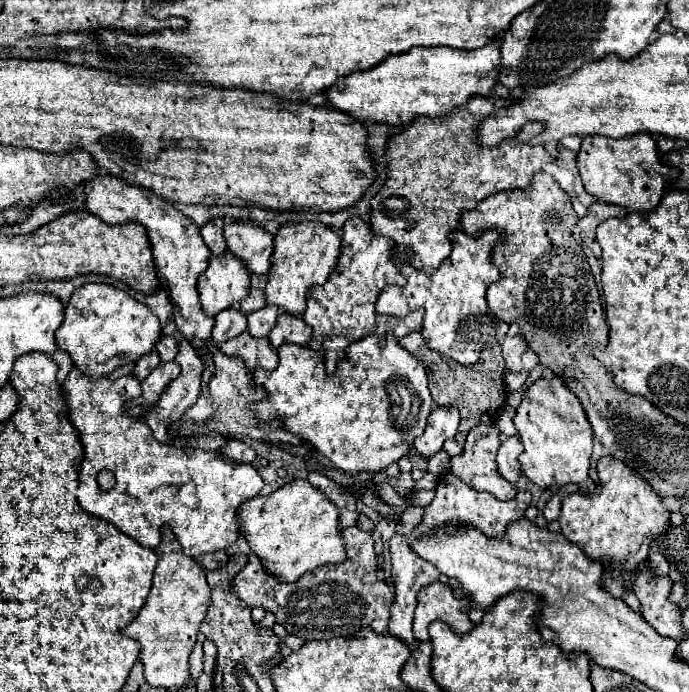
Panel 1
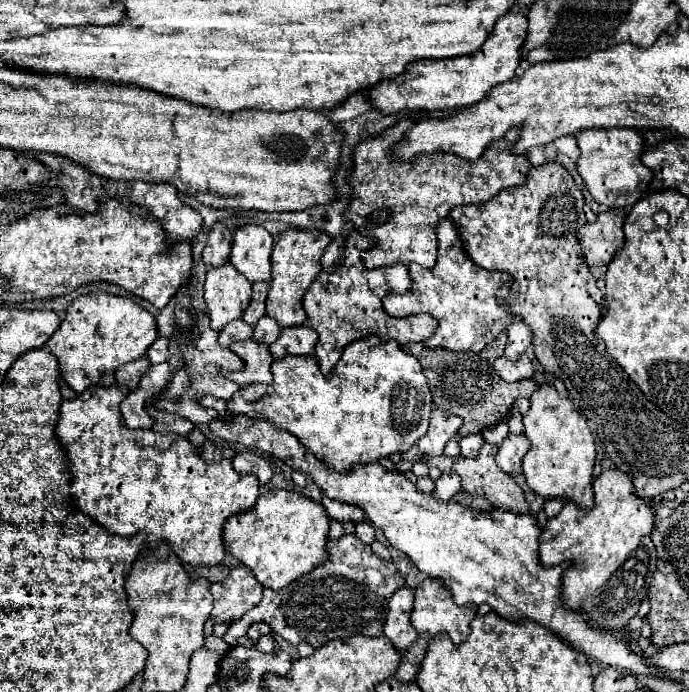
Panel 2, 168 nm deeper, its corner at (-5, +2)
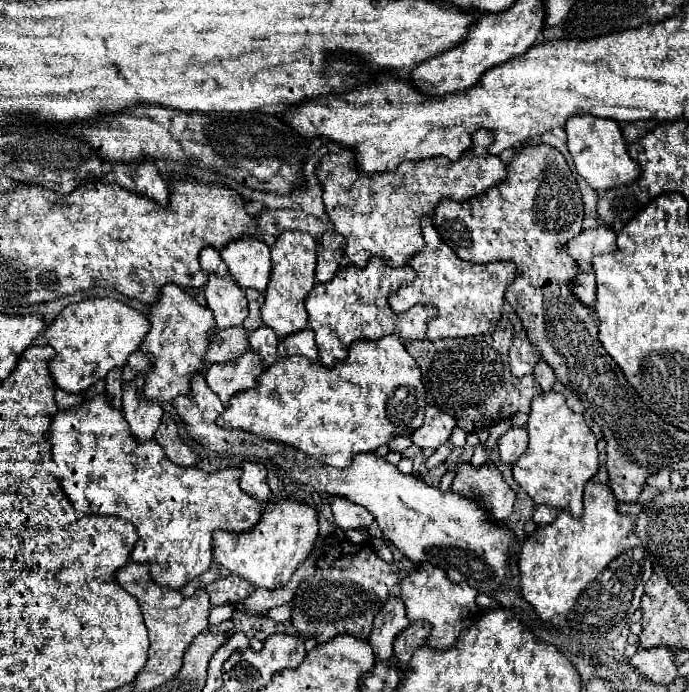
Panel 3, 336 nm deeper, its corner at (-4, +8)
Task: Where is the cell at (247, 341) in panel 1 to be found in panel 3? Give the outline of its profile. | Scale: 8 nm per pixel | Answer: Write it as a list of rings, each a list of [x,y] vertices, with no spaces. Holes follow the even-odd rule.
[[[247,350],[233,362],[211,364],[205,372],[205,380],[207,380],[209,388],[227,406],[229,398],[233,394],[237,394],[241,390],[249,390],[251,386],[257,386],[259,374],[263,374],[263,370],[265,370],[265,366],[259,360],[259,356],[253,350]]]

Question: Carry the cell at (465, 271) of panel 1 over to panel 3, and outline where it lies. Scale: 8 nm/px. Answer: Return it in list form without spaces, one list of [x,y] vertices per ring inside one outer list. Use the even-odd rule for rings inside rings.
[[[431,216],[421,218],[421,230],[425,238],[425,250],[419,252],[415,258],[411,258],[409,266],[417,272],[419,290],[423,290],[423,298],[427,298],[427,306],[439,310],[437,318],[429,322],[427,340],[465,338],[465,336],[493,332],[501,318],[505,290],[515,278],[515,264],[513,262],[473,264],[461,260],[439,238]]]

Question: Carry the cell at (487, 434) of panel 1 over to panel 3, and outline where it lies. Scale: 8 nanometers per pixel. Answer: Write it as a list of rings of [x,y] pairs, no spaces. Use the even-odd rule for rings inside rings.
[[[489,458],[481,466],[457,462],[455,474],[457,476],[451,484],[453,492],[477,498],[491,512],[493,520],[507,520],[507,516],[513,512],[515,492],[509,488],[509,484],[503,480],[503,474]]]

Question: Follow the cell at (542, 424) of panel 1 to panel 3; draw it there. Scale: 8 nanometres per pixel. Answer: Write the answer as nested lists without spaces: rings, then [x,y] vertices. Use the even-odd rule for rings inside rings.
[[[543,392],[533,398],[529,412],[529,448],[513,464],[515,482],[535,500],[569,510],[573,518],[583,514],[583,486],[597,474],[599,452],[597,440],[589,430],[583,414],[573,412],[559,392]]]

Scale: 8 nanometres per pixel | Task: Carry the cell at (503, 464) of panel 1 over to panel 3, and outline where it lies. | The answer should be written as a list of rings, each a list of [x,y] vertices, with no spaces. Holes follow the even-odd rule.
[[[509,428],[497,442],[501,462],[513,464],[517,458],[521,458],[525,454],[527,446],[529,446],[527,430],[525,428]]]

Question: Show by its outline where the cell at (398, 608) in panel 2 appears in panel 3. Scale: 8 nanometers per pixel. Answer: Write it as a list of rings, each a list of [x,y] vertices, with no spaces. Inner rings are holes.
[[[391,596],[389,602],[383,606],[381,614],[377,614],[373,632],[369,636],[369,644],[373,646],[373,652],[377,660],[387,660],[393,654],[393,640],[409,626],[409,620],[405,616],[405,606],[399,596]]]

